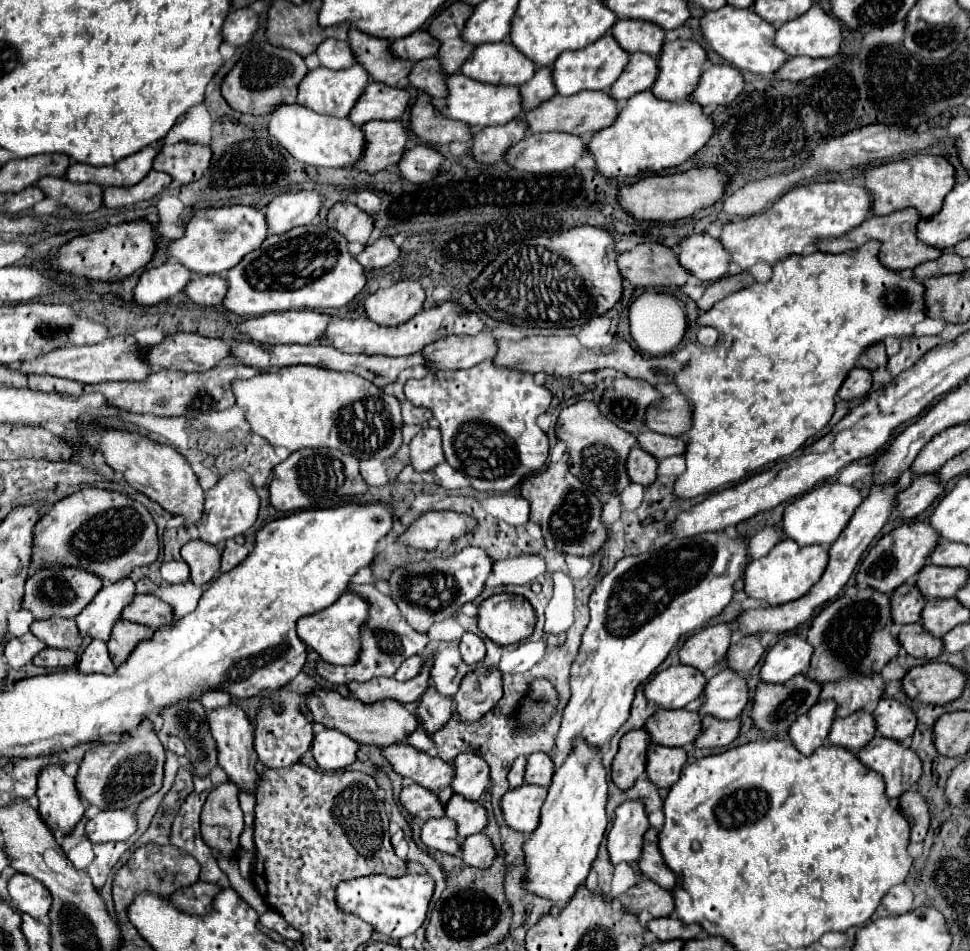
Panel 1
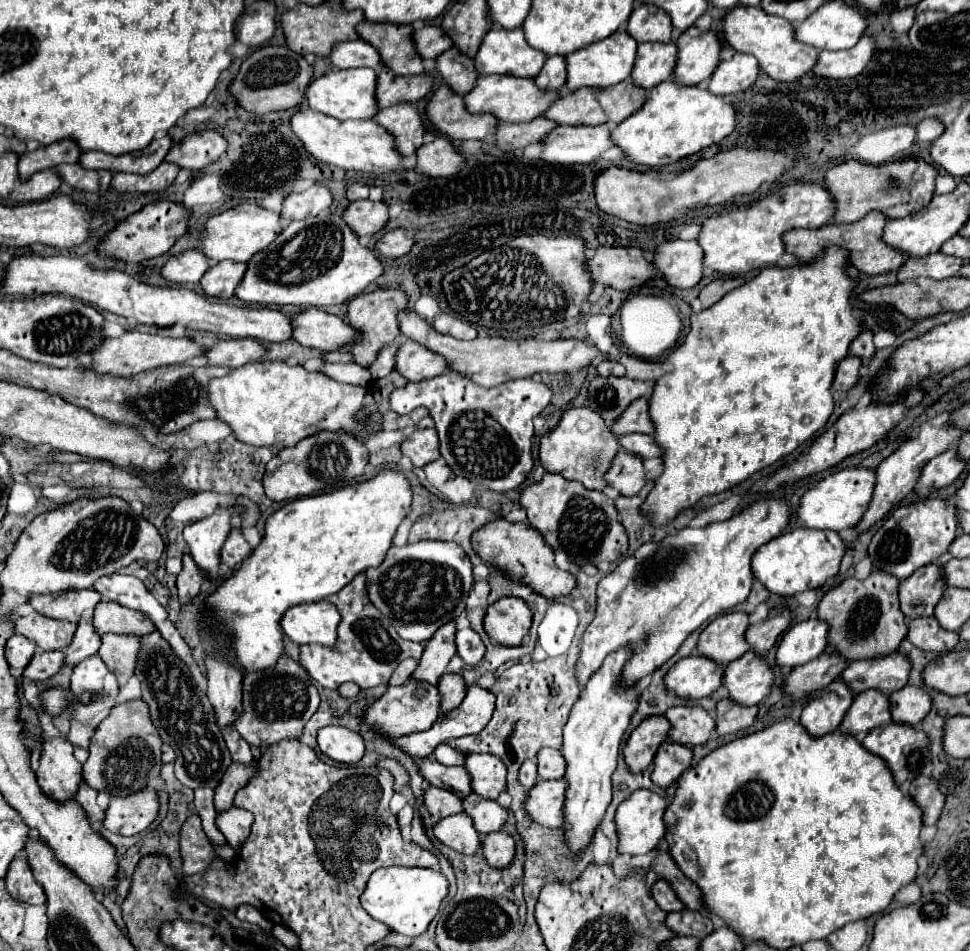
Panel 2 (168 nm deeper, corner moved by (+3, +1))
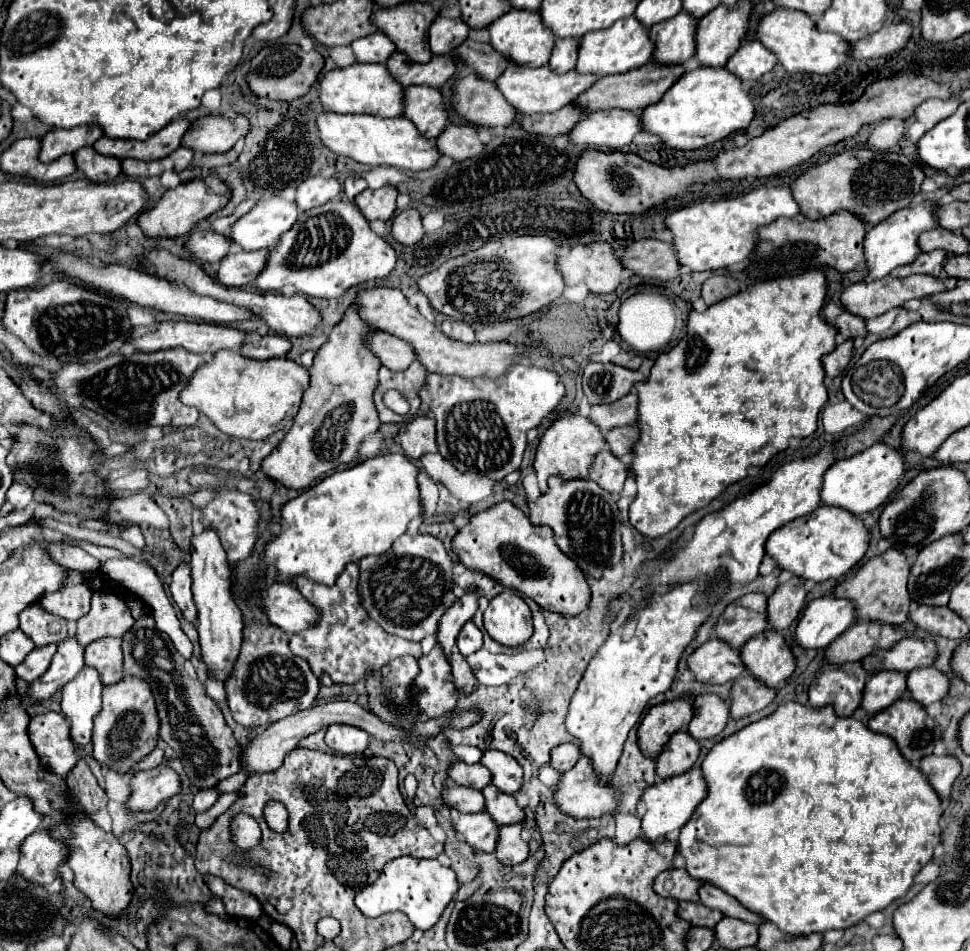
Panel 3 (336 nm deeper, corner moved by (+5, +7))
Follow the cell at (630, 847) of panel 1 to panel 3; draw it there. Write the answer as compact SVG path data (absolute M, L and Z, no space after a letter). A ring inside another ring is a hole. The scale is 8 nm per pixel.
M691 768L689 772L681 776L673 776L667 780L661 780L649 788L645 788L641 802L645 804L645 814L641 818L641 836L649 842L655 842L657 838L663 838L667 832L681 828L683 822L689 820L695 806L705 798L705 782L699 772L699 768Z

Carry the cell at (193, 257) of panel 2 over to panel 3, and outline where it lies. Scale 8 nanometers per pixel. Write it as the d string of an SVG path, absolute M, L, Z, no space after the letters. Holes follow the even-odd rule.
M193 230L185 242L185 252L201 266L217 266L219 260L229 252L229 238L211 230Z

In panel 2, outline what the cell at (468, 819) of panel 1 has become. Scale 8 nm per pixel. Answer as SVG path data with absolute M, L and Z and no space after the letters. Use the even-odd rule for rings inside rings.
M469 794L465 798L465 812L473 818L473 824L481 834L501 830L509 816L509 812L495 800L485 800L479 794Z

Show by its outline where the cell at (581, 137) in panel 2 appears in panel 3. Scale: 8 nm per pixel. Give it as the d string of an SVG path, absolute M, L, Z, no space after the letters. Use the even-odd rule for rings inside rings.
M601 110L583 116L567 134L573 144L597 150L617 150L641 132L637 114L627 110Z

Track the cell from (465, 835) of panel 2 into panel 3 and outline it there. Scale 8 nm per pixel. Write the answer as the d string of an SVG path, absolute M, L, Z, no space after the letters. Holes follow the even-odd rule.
M451 810L453 818L453 830L475 850L481 852L493 852L497 844L497 830L499 826L487 816L487 812L479 814L461 814L457 810Z

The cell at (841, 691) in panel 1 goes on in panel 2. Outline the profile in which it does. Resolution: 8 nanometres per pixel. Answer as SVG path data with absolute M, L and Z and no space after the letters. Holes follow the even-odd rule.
M893 652L879 658L855 660L841 676L849 684L853 694L859 694L869 688L877 688L883 694L893 694L907 684L909 672L909 658L901 652Z

